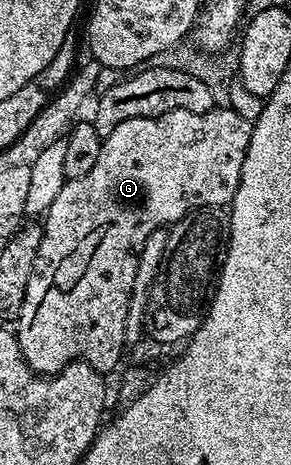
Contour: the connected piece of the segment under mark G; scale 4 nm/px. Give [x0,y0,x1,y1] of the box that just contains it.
[16,107,253,375]

